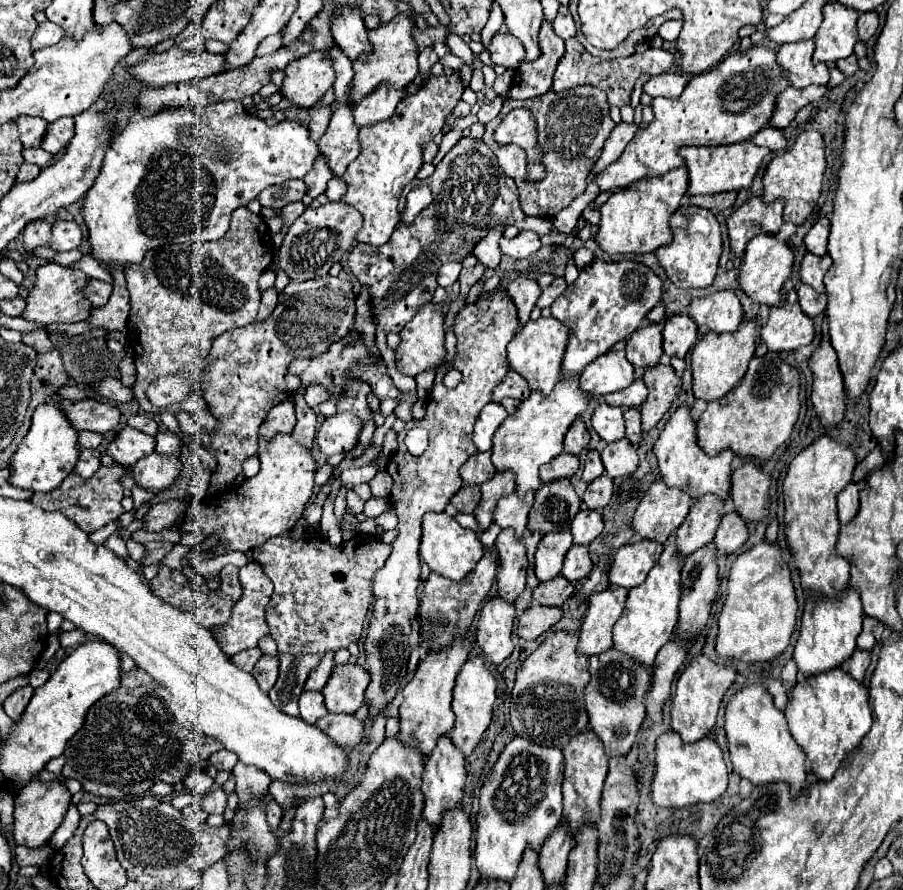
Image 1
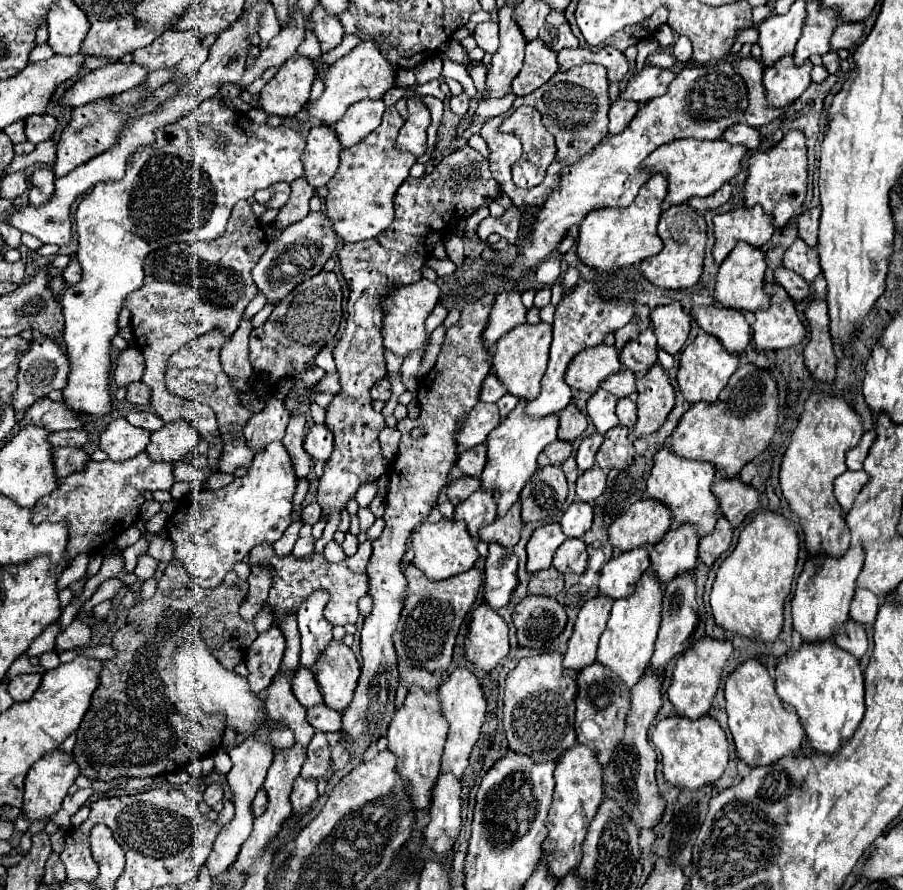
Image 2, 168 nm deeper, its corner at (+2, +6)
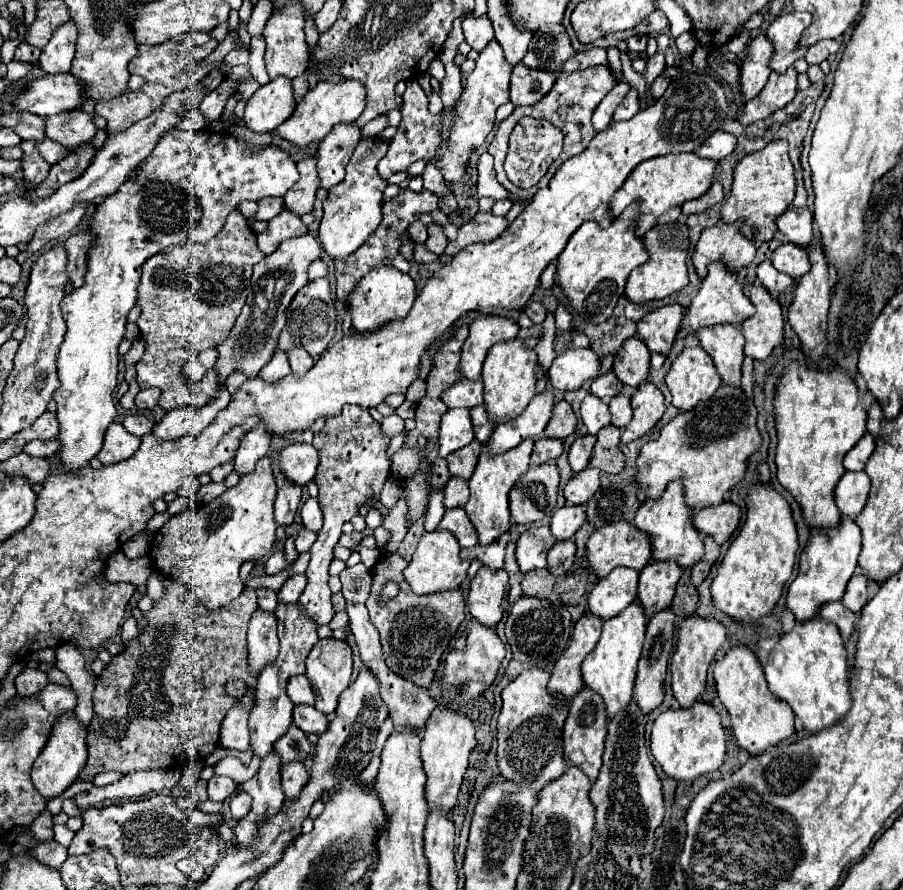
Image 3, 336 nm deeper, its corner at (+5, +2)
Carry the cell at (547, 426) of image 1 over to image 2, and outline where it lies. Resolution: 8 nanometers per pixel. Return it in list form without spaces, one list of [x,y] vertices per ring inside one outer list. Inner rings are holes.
[[[520,400],[518,406],[502,420],[502,424],[494,428],[494,432],[490,432],[490,436],[486,438],[488,462],[480,476],[480,482],[482,482],[482,488],[486,490],[492,490],[492,488],[500,490],[502,496],[498,500],[498,516],[504,516],[512,508],[512,504],[520,498],[524,484],[536,472],[538,454],[556,440],[558,414],[548,414],[544,418],[532,418],[526,414],[526,404],[528,400]]]

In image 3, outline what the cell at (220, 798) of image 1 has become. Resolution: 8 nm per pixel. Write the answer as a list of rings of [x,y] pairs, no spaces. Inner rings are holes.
[[[213,776],[211,780],[209,780],[209,786],[207,786],[207,790],[209,790],[209,800],[213,800],[213,802],[223,802],[223,800],[227,800],[235,790],[239,788],[239,784],[235,784],[231,778],[227,778],[227,776]]]

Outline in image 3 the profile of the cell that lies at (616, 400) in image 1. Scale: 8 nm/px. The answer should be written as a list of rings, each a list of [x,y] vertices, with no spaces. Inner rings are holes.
[[[607,372],[591,382],[591,394],[595,394],[597,398],[601,398],[605,402],[609,402],[613,396],[617,396],[621,392],[621,388],[623,388],[623,382],[619,382],[613,372]]]

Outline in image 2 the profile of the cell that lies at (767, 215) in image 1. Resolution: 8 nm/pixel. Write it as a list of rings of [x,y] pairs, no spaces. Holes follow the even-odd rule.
[[[740,206],[726,214],[714,216],[714,236],[716,244],[712,248],[714,260],[720,264],[730,250],[734,250],[736,242],[744,240],[752,246],[764,246],[774,234],[772,216],[764,212],[762,206]]]

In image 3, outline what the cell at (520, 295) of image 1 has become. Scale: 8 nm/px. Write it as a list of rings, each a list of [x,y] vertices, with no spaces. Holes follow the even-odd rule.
[[[479,314],[479,318],[469,326],[469,336],[461,348],[461,360],[457,366],[461,380],[479,380],[481,366],[489,348],[497,342],[507,342],[515,338],[517,332],[519,326],[513,320]]]

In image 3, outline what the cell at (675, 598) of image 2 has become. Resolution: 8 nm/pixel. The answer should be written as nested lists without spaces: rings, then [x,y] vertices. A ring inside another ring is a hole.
[[[667,608],[663,612],[657,612],[649,622],[645,630],[645,642],[643,642],[643,652],[639,658],[639,668],[637,668],[637,678],[633,684],[633,702],[641,708],[645,716],[649,716],[661,702],[663,702],[663,682],[667,676],[667,666],[669,658],[673,652],[673,634],[675,634],[675,614]]]

